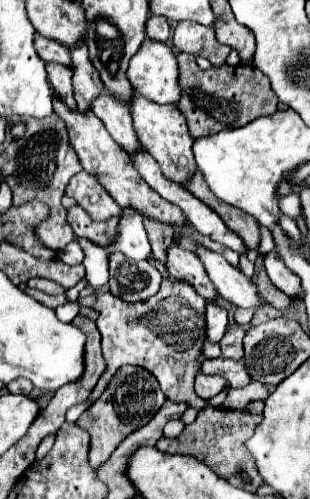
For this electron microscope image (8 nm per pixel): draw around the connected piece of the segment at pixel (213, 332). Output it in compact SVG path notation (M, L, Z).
M209 303L207 305L207 341L221 341L221 337L225 335L225 329L227 329L227 309L215 305L215 303Z

